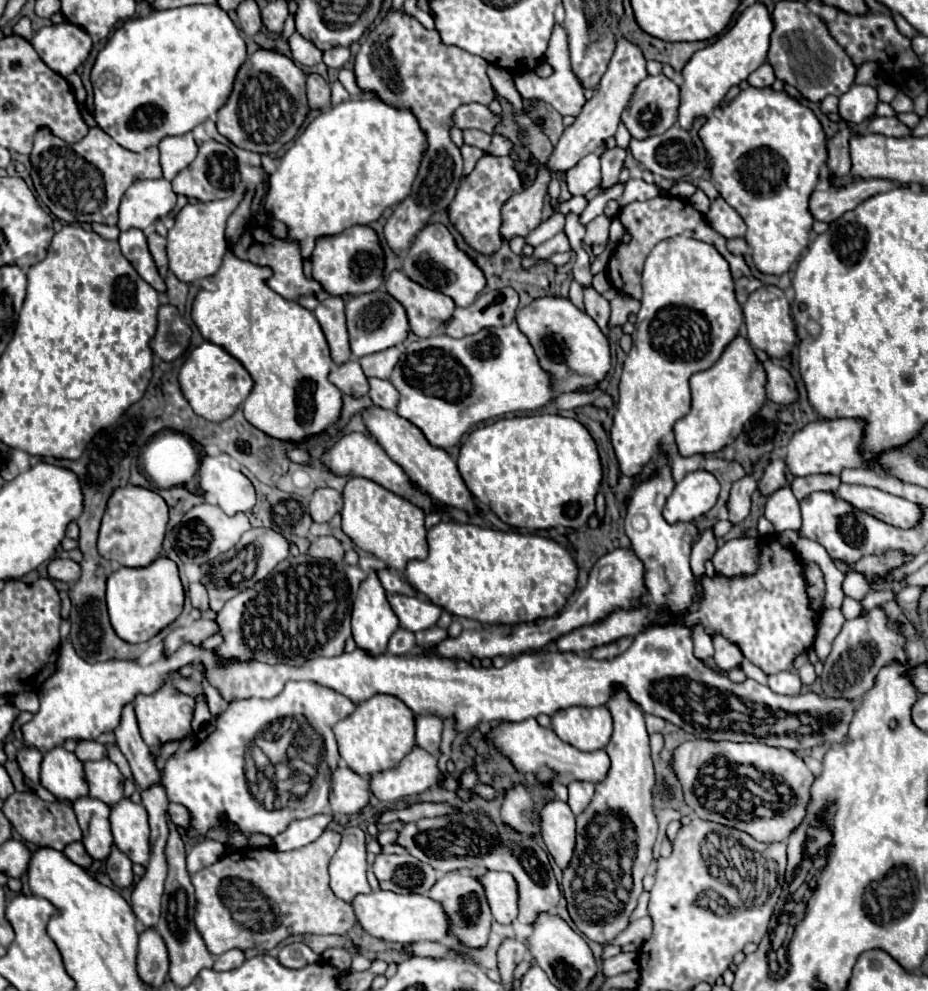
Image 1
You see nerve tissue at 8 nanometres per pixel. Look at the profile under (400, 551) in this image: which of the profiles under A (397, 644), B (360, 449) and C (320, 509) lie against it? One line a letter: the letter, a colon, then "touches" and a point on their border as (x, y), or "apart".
A: apart
B: touches (391, 490)
C: touches (342, 502)

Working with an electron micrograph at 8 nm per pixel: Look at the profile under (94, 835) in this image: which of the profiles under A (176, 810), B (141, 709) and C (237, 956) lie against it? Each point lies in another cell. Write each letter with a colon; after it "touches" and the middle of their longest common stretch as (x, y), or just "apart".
A: apart
B: apart
C: apart

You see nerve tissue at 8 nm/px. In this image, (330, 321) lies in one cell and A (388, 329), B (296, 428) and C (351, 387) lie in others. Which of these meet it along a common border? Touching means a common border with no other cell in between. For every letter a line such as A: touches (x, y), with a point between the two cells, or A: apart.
A: touches (347, 330)
B: touches (325, 337)
C: touches (344, 362)

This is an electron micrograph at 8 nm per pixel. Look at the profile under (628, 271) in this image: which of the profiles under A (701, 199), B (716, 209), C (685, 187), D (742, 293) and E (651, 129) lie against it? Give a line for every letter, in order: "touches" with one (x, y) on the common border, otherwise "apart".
A: touches (695, 208)
B: touches (713, 228)
C: touches (678, 197)
D: touches (741, 277)
E: apart

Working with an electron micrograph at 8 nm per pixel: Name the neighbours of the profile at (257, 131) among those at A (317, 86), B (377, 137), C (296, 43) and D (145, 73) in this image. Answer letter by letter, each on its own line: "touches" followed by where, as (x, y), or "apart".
A: touches (306, 92)
B: touches (292, 140)
C: touches (295, 61)
D: touches (232, 86)

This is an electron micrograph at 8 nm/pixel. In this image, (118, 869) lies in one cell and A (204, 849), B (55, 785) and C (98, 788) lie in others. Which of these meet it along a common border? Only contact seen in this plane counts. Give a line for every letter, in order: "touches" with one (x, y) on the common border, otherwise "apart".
A: apart
B: apart
C: apart

